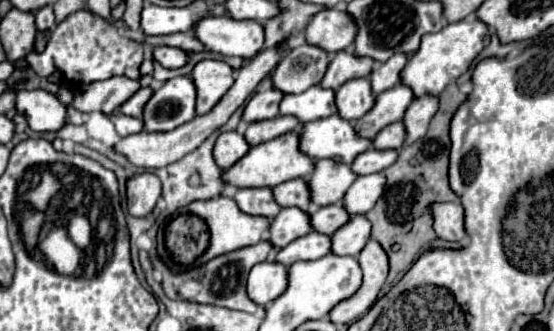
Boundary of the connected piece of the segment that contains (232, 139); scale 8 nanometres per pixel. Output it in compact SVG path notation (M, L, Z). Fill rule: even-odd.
M225 132L225 134L221 134L217 138L213 156L215 156L215 162L223 170L229 170L235 162L239 162L249 152L249 148L251 146L243 138L243 134L239 134L239 132Z

